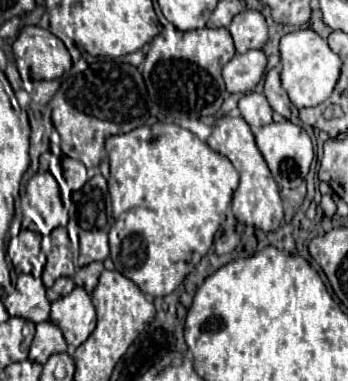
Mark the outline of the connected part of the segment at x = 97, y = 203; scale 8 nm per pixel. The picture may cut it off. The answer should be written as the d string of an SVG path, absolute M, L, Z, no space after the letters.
M95 173L87 179L87 183L73 193L71 205L75 205L75 219L79 225L79 265L89 265L93 261L105 261L109 257L109 241L107 233L111 227L111 199L107 191L107 181L101 173Z

